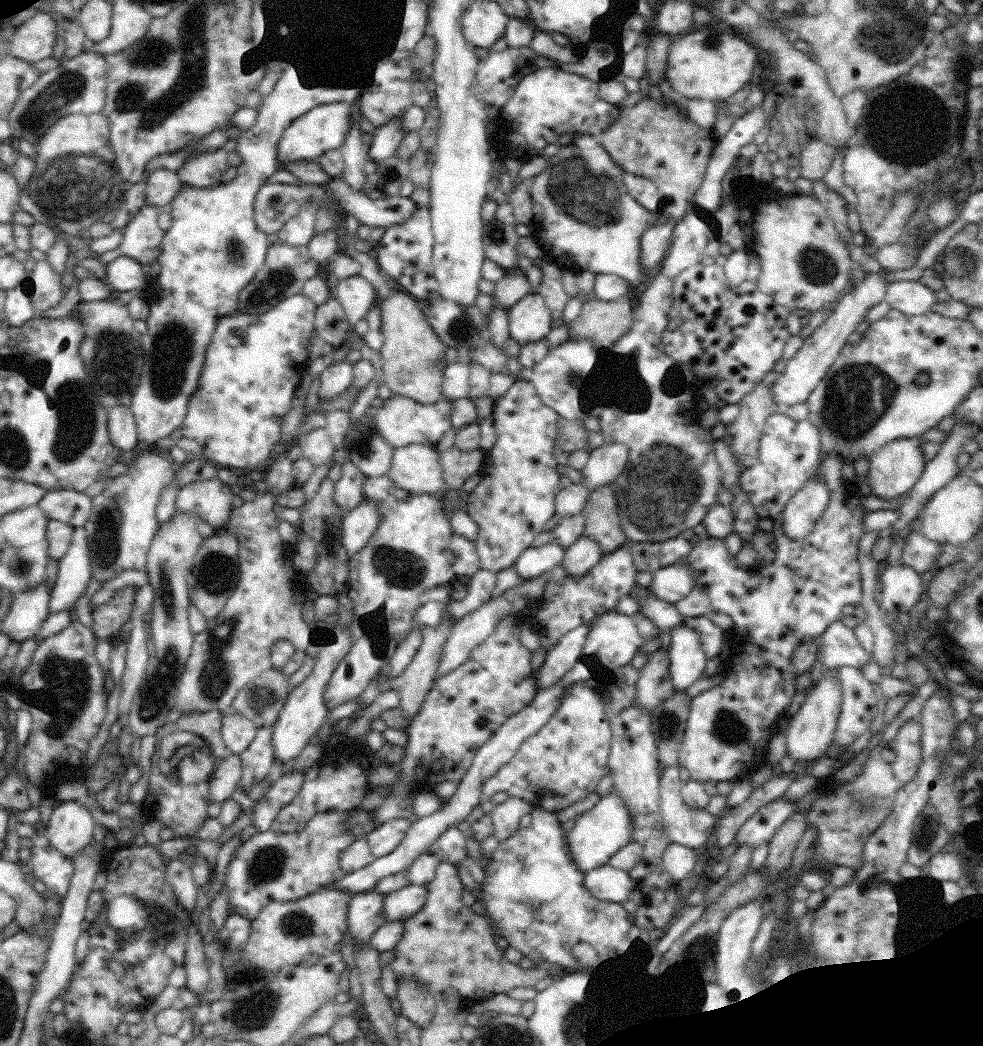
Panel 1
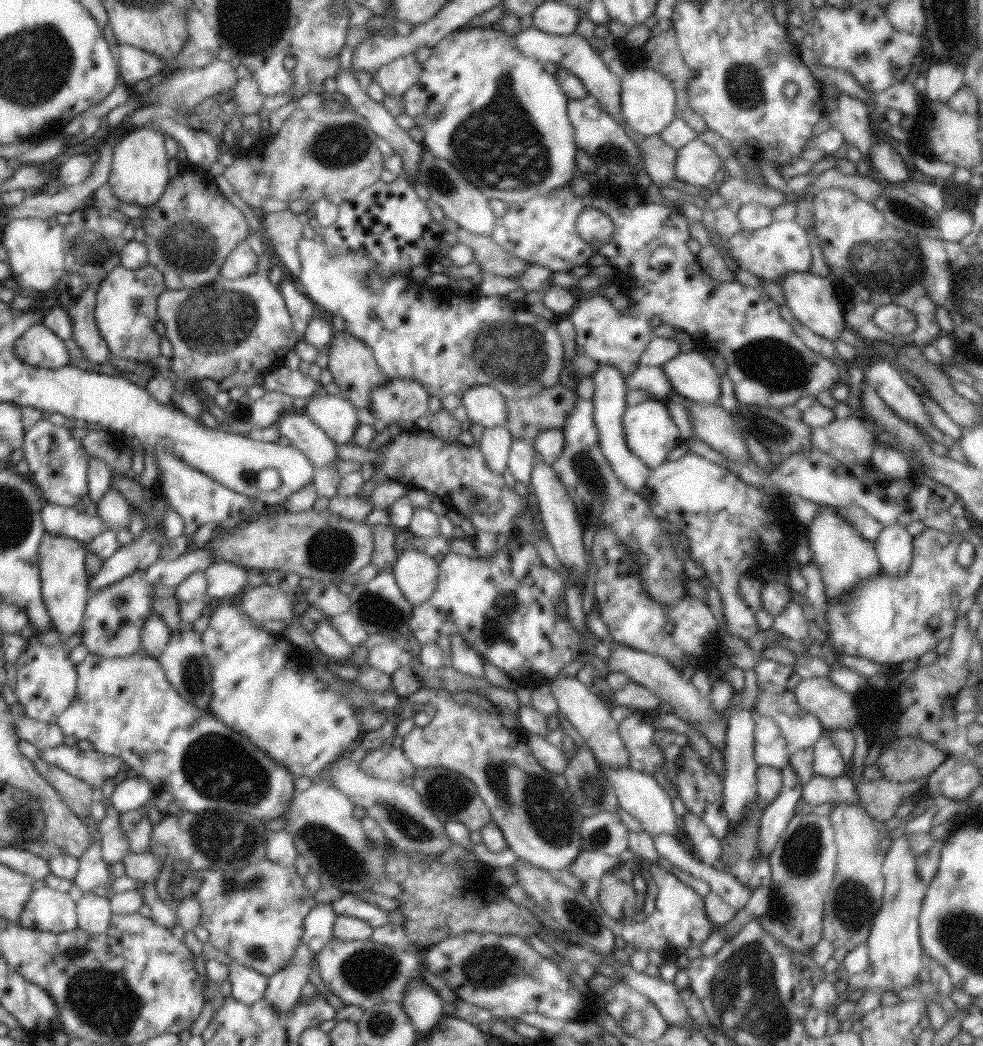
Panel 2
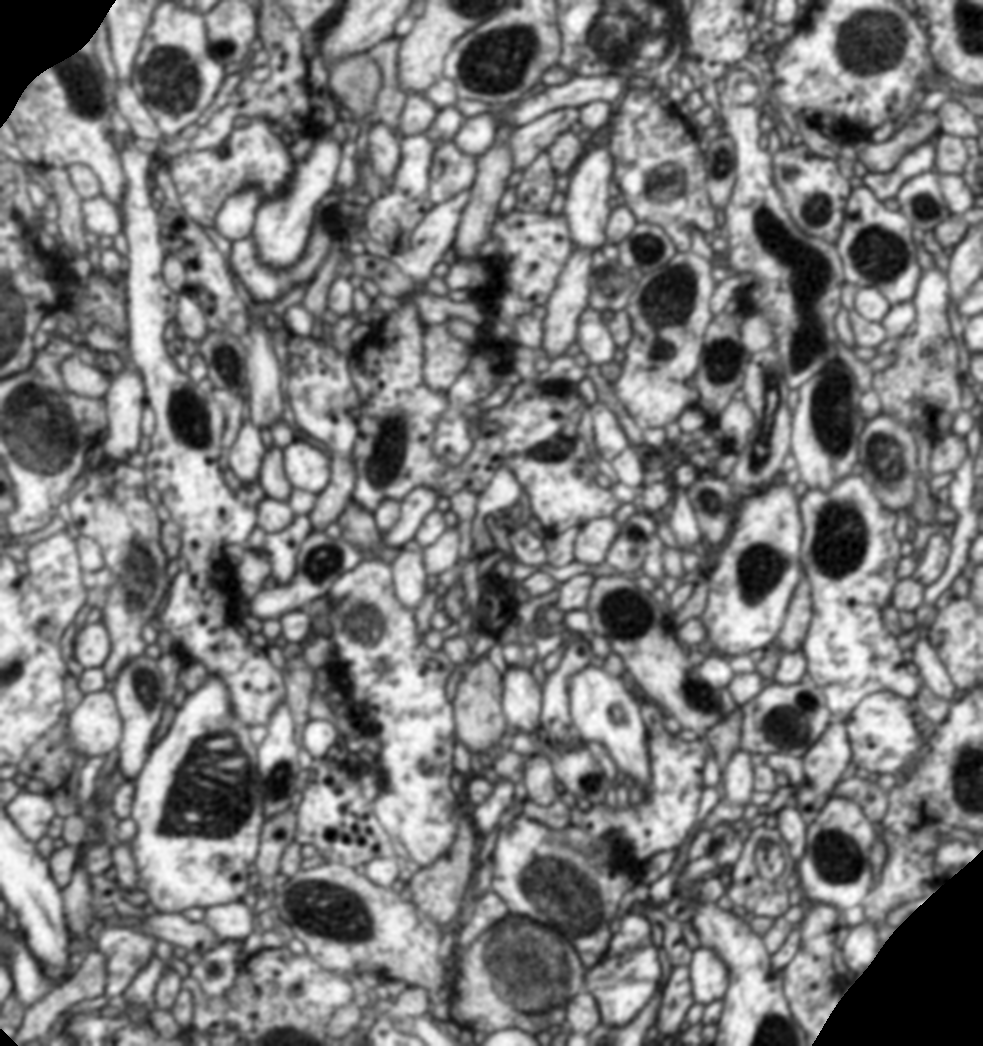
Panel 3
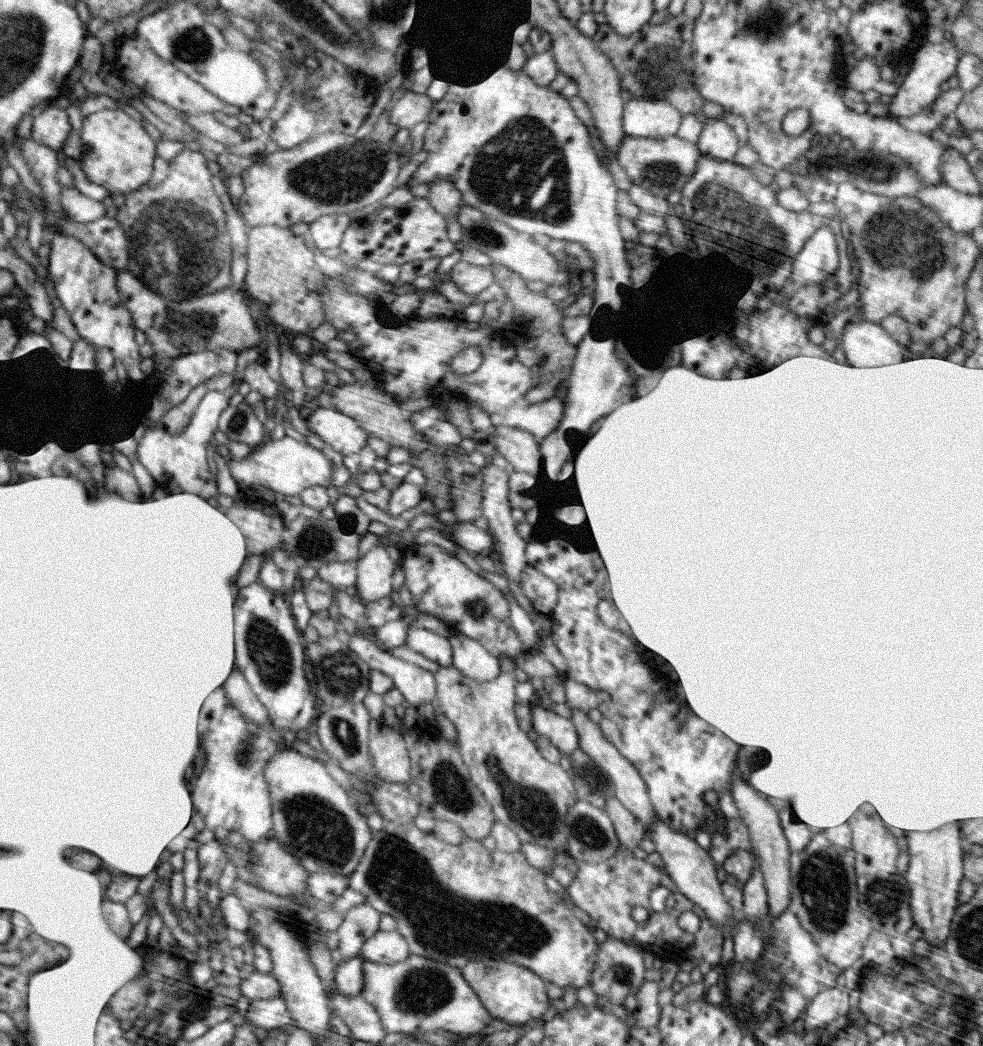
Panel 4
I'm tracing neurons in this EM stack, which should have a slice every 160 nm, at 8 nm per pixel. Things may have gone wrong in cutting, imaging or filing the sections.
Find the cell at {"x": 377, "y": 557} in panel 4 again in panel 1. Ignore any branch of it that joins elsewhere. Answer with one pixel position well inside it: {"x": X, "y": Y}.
{"x": 417, "y": 469}

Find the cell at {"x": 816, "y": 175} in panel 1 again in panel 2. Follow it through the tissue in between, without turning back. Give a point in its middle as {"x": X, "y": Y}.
{"x": 248, "y": 93}

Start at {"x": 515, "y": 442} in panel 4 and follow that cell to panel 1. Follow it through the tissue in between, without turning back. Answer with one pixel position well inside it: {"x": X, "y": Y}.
{"x": 607, "y": 462}

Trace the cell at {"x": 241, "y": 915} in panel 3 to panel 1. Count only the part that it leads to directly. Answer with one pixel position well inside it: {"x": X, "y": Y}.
{"x": 912, "y": 297}

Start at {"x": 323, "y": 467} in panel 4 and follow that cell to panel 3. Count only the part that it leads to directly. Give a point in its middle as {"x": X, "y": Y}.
{"x": 591, "y": 692}

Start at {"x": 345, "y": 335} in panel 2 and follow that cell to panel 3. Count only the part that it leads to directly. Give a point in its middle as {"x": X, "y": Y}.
{"x": 480, "y": 722}

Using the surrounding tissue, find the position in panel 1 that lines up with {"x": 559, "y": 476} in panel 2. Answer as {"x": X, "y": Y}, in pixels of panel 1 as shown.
{"x": 549, "y": 582}

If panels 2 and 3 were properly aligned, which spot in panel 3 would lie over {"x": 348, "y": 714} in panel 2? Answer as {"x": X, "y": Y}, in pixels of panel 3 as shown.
{"x": 731, "y": 488}

